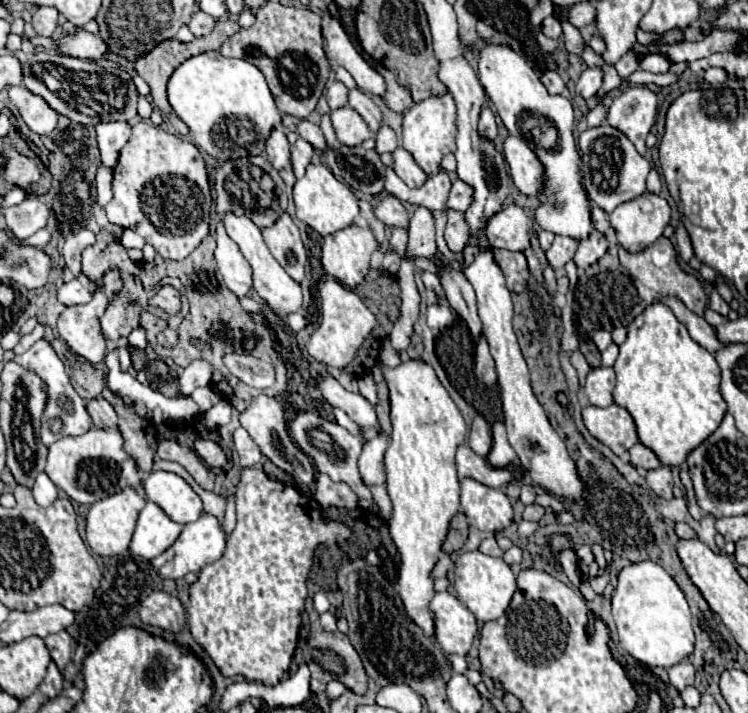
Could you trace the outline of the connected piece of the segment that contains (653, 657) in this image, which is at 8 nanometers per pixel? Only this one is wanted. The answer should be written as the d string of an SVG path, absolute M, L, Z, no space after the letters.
M632 563L620 571L612 595L612 615L622 649L648 667L670 669L694 651L690 607L676 581L658 563Z

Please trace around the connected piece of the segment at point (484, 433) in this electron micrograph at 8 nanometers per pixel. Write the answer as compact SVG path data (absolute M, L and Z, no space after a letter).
M478 415L474 419L474 423L472 423L468 445L480 457L486 457L490 453L490 447L492 447L492 431L490 431L490 425L484 421L482 415Z

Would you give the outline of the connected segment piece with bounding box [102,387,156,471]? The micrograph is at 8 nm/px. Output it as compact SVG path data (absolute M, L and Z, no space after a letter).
M108 387L102 391L102 397L118 413L118 425L120 425L120 433L124 437L124 451L136 461L136 467L140 471L152 471L156 439L144 431L142 419Z

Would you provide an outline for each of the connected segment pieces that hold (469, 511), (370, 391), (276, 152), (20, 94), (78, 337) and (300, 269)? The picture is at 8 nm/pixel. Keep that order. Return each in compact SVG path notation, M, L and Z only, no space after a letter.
M462 481L462 509L468 523L480 531L502 531L512 523L512 505L500 489L478 485L478 481Z
M362 375L358 379L358 385L360 385L360 395L366 397L372 405L376 405L378 403L378 399L376 399L376 383L372 381L372 377L370 375Z
M272 129L270 137L266 139L266 155L274 169L288 169L290 167L290 143L282 129Z
M10 87L8 91L10 101L18 107L24 123L38 135L48 135L56 129L58 113L46 105L40 97L34 97L28 89L22 87Z
M110 269L102 275L100 285L94 293L92 293L92 301L84 303L84 305L76 305L76 307L66 307L60 317L58 317L58 333L60 337L66 341L66 345L70 347L70 351L74 351L76 355L84 357L88 363L97 365L103 361L103 349L106 346L106 339L100 331L100 317L104 315L108 303L110 303L110 295L112 295L112 287L108 285L122 285L120 273L116 269Z
M284 213L274 223L274 227L262 229L262 235L274 259L286 269L286 273L294 281L300 283L304 279L304 263L308 261L308 253L300 239L300 231L290 219L290 215Z

